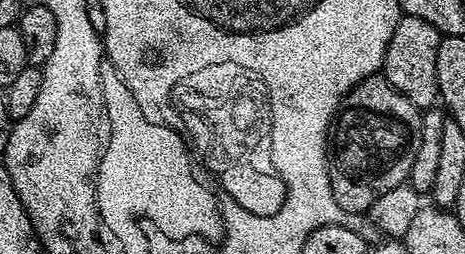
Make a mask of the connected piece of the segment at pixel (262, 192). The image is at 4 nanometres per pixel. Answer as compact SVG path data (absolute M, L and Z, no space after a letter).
M222 59L222 63L211 61L195 71L186 71L186 75L178 75L170 83L166 107L174 111L174 119L178 119L178 127L182 127L182 136L191 151L200 153L204 170L236 205L256 213L256 217L282 215L286 203L290 203L290 183L282 175L280 157L274 155L274 91L270 91L270 83L266 83L262 71L254 71L254 67L234 59Z

